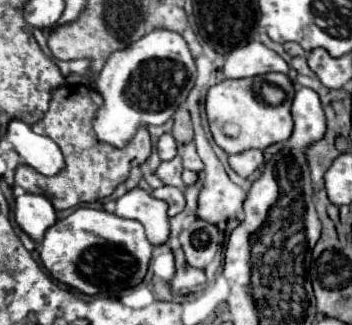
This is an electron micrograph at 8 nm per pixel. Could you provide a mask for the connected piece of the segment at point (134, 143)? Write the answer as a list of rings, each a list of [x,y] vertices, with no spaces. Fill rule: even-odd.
[[[64,85],[52,93],[48,113],[32,125],[32,131],[38,135],[46,135],[58,143],[64,153],[66,169],[56,177],[44,177],[30,169],[28,165],[20,165],[16,169],[16,185],[22,187],[26,193],[46,195],[56,211],[78,207],[80,203],[92,203],[102,197],[108,197],[120,183],[128,179],[132,167],[140,167],[150,157],[150,133],[146,127],[138,127],[136,135],[128,141],[126,147],[114,147],[108,143],[98,141],[92,121],[102,107],[102,97],[98,91],[88,89],[84,85]]]

